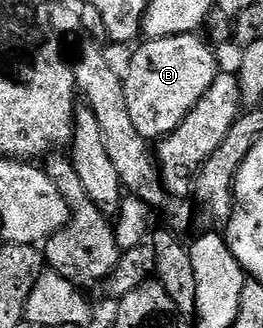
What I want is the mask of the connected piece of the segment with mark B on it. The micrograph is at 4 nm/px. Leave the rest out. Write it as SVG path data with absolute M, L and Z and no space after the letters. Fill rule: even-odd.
M201 34L177 35L163 39L147 39L142 48L130 59L130 68L124 71L124 97L128 101L128 113L132 117L132 125L136 125L140 137L148 141L161 141L173 133L188 117L188 113L208 93L212 81L220 73L220 67L214 60L214 51L202 40Z

